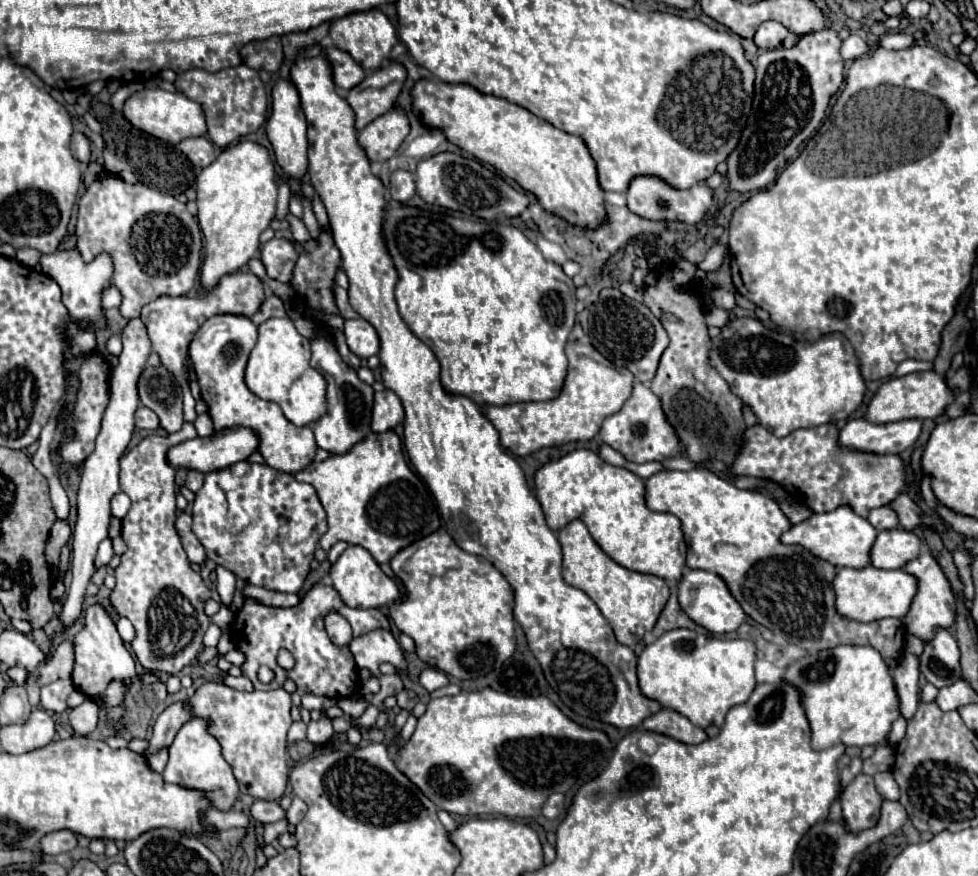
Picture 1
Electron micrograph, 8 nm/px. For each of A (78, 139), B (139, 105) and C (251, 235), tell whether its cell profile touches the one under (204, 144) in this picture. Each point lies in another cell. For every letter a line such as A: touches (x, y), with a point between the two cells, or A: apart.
A: apart
B: touches (190, 137)
C: touches (211, 162)

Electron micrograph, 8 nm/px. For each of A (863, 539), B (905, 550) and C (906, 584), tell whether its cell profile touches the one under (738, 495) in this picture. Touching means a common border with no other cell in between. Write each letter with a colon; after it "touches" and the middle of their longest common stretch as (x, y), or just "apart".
A: touches (805, 548)
B: apart
C: touches (854, 619)

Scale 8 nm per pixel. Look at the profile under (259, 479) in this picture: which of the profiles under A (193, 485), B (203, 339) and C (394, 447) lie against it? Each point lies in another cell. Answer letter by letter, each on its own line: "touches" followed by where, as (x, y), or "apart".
A: touches (202, 483)
B: touches (278, 469)
C: touches (320, 502)

